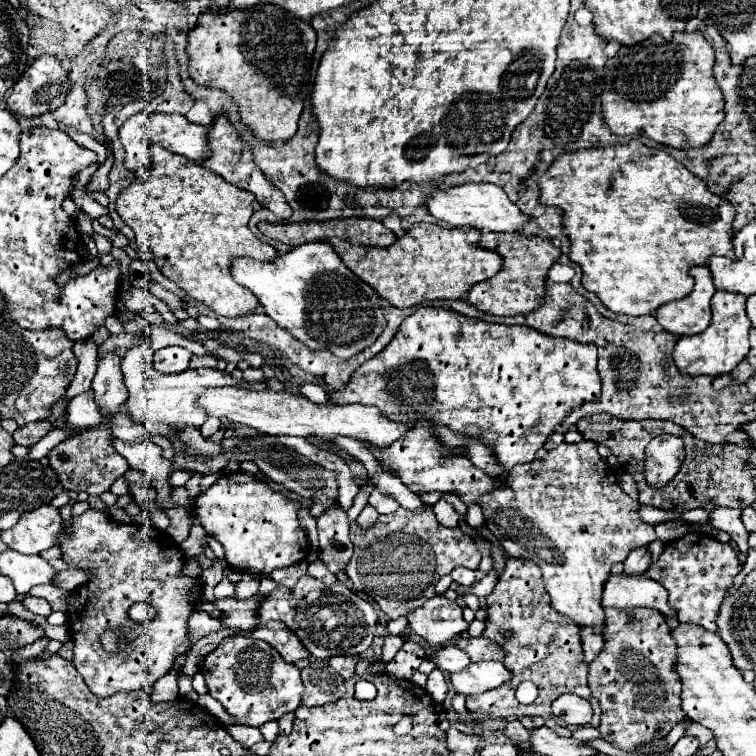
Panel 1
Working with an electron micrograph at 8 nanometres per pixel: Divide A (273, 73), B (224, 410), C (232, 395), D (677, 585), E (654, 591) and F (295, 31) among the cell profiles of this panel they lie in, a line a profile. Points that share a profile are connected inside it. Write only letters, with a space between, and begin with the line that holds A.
A F
B C
D
E

